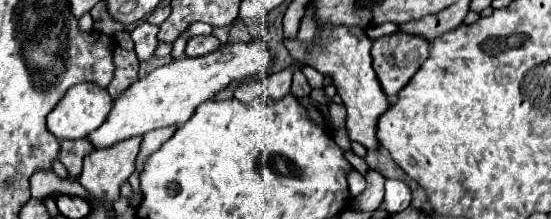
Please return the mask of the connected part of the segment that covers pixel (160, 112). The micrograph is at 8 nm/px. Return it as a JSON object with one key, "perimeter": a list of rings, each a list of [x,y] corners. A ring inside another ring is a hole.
{"perimeter":[[[236,42],[236,44],[222,44],[212,54],[200,58],[184,56],[180,60],[164,64],[152,70],[146,78],[136,80],[124,94],[120,94],[114,100],[108,120],[88,138],[94,144],[94,148],[108,148],[120,140],[142,136],[162,126],[184,124],[194,114],[198,104],[214,98],[220,90],[232,86],[234,82],[256,76],[258,72],[266,70],[270,62],[272,54],[264,42]]]}

